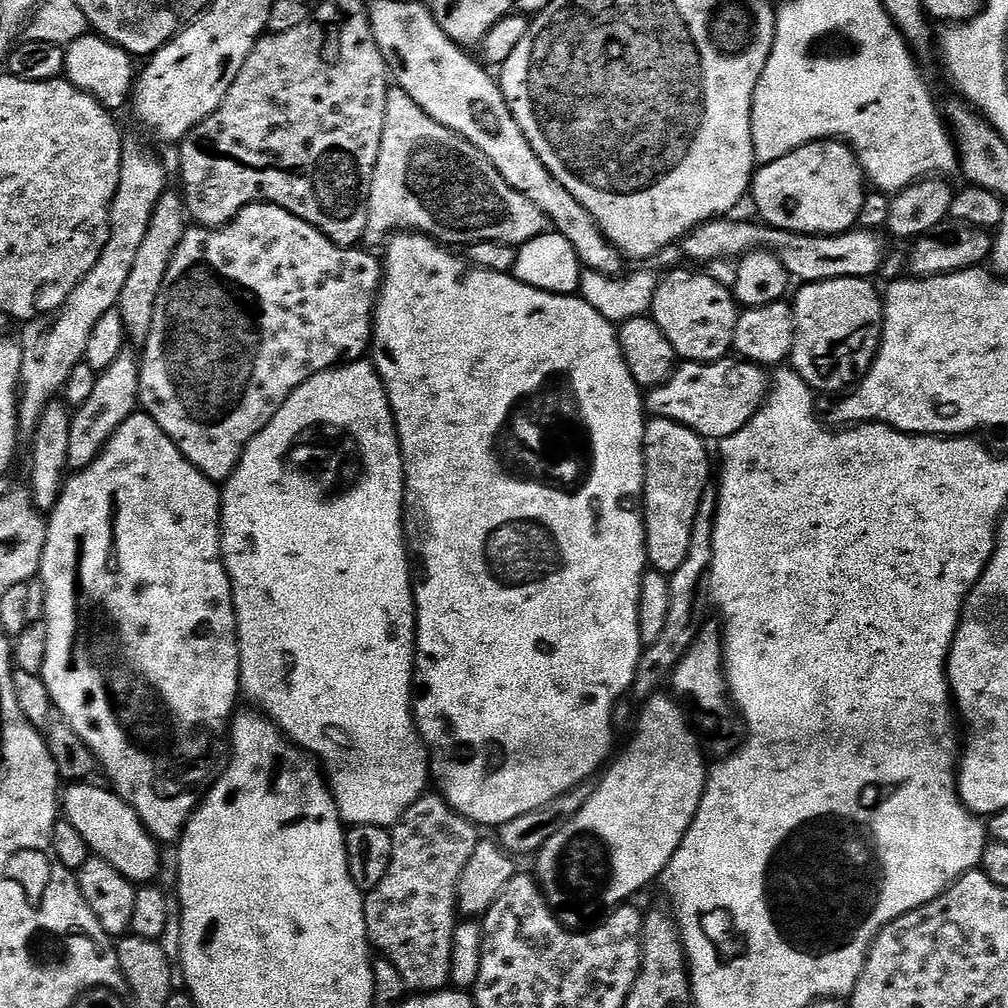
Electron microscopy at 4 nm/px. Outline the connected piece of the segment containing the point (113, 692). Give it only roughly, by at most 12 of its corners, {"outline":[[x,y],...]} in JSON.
{"outline":[[138,410],[47,517],[39,677],[164,846],[242,692],[222,492]]}

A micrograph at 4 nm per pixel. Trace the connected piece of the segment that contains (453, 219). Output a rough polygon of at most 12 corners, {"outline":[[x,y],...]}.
{"outline":[[389,87],[365,245],[519,246],[544,212]]}

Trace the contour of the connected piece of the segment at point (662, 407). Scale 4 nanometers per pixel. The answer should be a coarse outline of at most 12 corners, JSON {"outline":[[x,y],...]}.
{"outline":[[743,358],[677,363],[649,417],[705,441],[738,434],[770,376]]}

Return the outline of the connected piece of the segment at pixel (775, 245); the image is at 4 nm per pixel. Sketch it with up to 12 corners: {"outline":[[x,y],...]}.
{"outline":[[736,218],[682,241],[697,265],[773,252],[793,281],[875,277],[872,232],[807,236]]}

